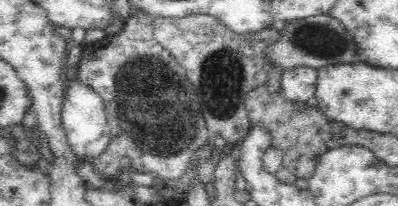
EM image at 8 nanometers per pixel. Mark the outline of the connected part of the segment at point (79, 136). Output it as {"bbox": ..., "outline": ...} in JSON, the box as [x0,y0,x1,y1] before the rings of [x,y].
{"bbox":[62,80,111,160],"outline":[[[77,80],[65,88],[62,104],[62,124],[68,141],[76,155],[84,160],[92,160],[102,154],[110,144],[111,130],[107,121],[104,101],[92,89]]]}

